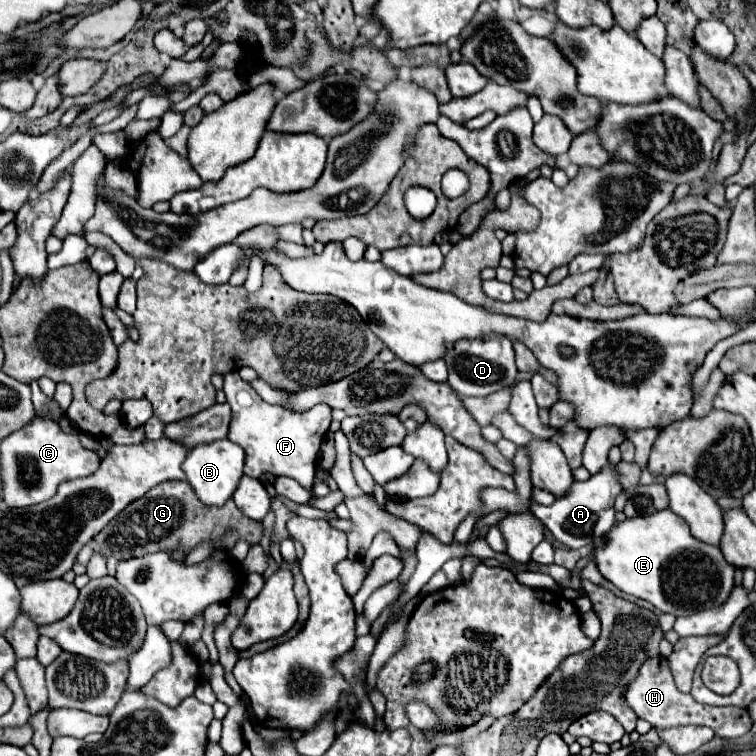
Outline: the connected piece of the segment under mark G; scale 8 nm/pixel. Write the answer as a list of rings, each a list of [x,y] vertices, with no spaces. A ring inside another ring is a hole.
[[[162,482],[142,498],[130,502],[102,532],[94,536],[94,542],[104,558],[116,558],[118,562],[152,552],[168,552],[174,560],[182,560],[202,542],[210,542],[220,550],[232,550],[240,540],[258,544],[262,532],[262,524],[244,516],[234,500],[228,500],[222,508],[204,506],[188,482]]]

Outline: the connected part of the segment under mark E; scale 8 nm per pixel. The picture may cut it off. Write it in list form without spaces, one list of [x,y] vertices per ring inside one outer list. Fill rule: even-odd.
[[[660,510],[616,524],[596,548],[594,562],[602,576],[618,590],[674,616],[690,616],[722,606],[734,588],[734,568],[728,566],[722,552],[694,538],[684,518],[672,510]]]

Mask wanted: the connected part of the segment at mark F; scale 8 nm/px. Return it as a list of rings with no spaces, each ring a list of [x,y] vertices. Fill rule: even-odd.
[[[236,370],[224,374],[224,392],[226,392],[226,402],[232,406],[228,440],[240,444],[246,452],[244,474],[252,478],[260,478],[266,472],[274,476],[288,476],[298,480],[312,494],[312,498],[318,498],[312,492],[312,486],[314,486],[314,472],[318,466],[320,446],[330,426],[330,406],[316,404],[312,410],[294,412],[284,406],[268,404],[248,382],[244,382],[238,376]]]

